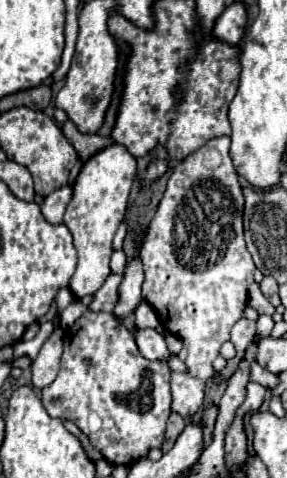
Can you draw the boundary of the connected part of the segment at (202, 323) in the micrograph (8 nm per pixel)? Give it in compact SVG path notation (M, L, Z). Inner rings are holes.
M214 138L176 166L156 216L148 226L144 244L140 246L140 260L144 262L144 298L158 312L162 326L176 334L184 344L178 358L186 364L186 372L172 372L170 382L172 412L182 418L190 418L202 410L206 382L214 376L212 362L220 354L220 346L230 340L230 330L240 320L248 304L248 286L254 280L254 262L244 242L242 210L244 196L230 158L230 138Z

